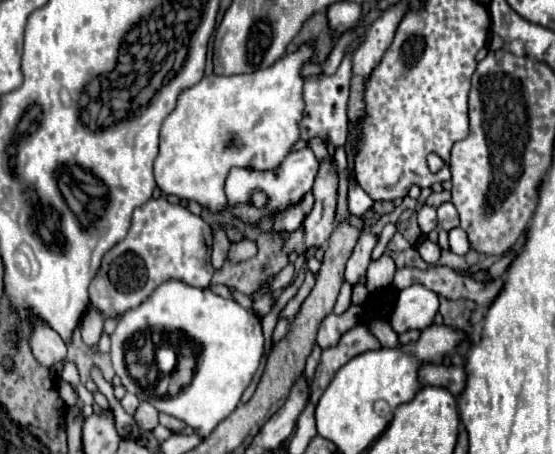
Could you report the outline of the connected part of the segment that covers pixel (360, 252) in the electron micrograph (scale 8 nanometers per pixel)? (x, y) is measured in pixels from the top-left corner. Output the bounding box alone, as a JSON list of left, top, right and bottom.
[345,230,377,284]

